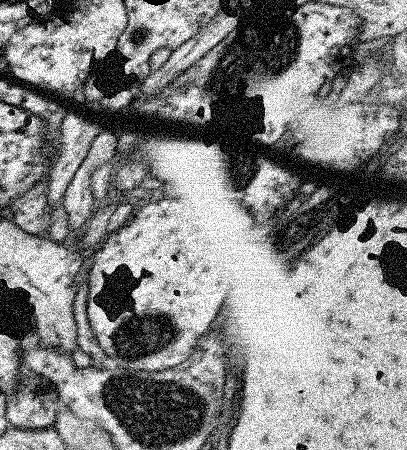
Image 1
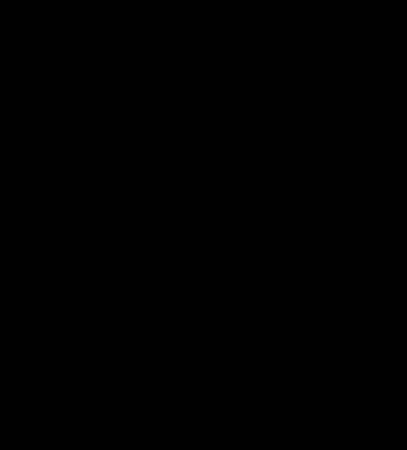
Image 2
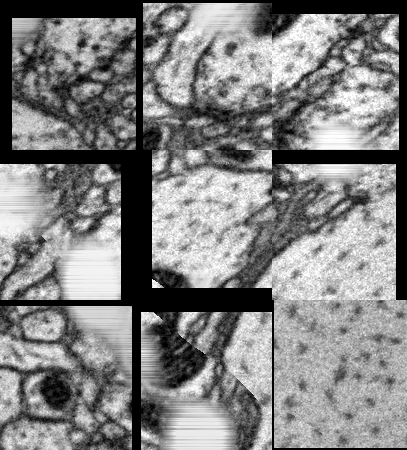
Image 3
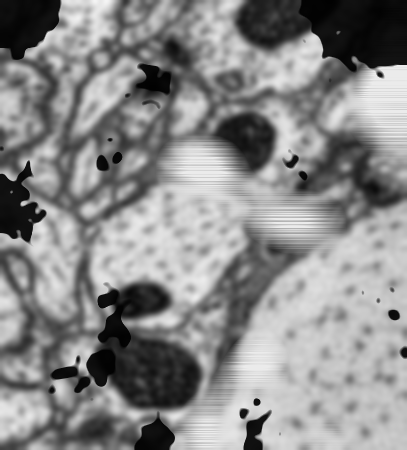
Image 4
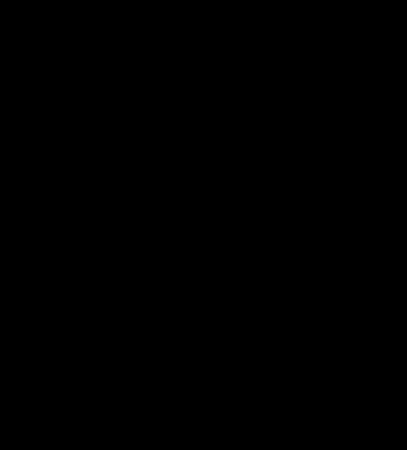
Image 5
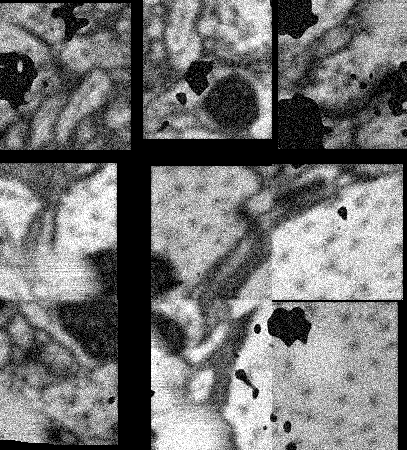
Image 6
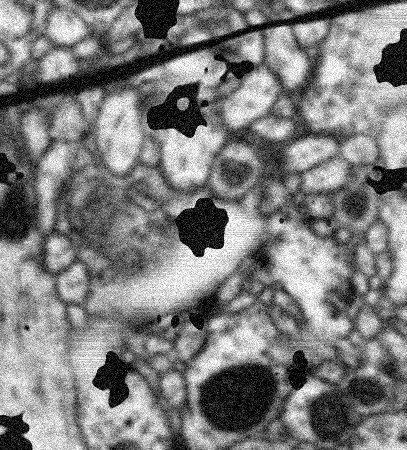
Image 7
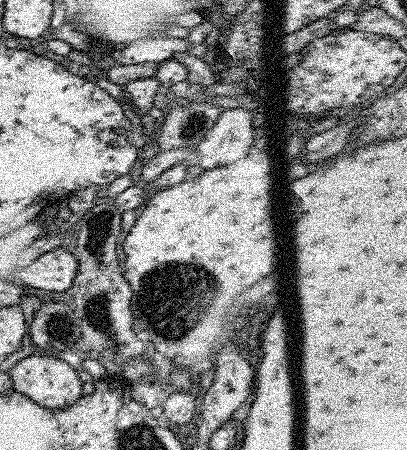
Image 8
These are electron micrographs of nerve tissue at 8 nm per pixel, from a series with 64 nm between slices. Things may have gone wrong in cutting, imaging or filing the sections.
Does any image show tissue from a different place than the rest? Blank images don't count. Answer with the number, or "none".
7

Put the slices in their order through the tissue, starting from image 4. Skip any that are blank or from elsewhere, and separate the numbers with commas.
4, 1, 6, 3, 8

